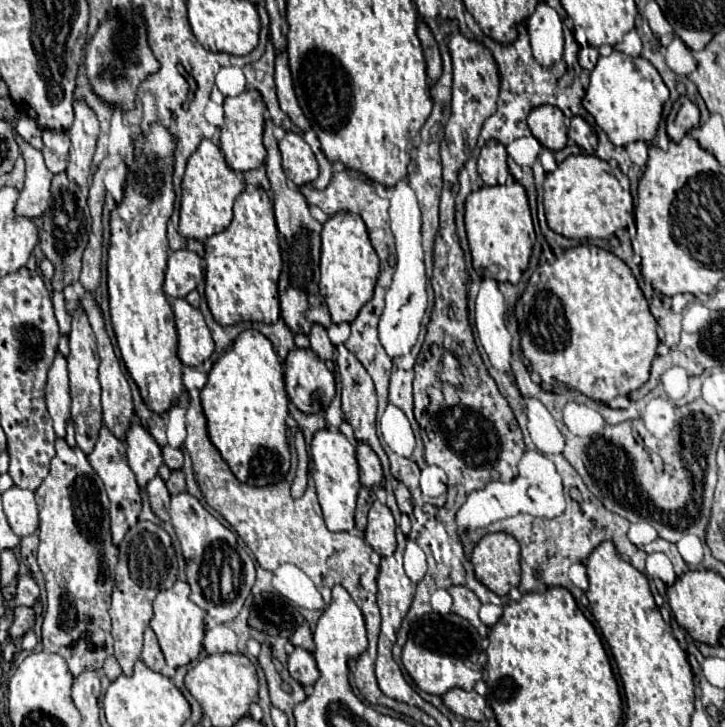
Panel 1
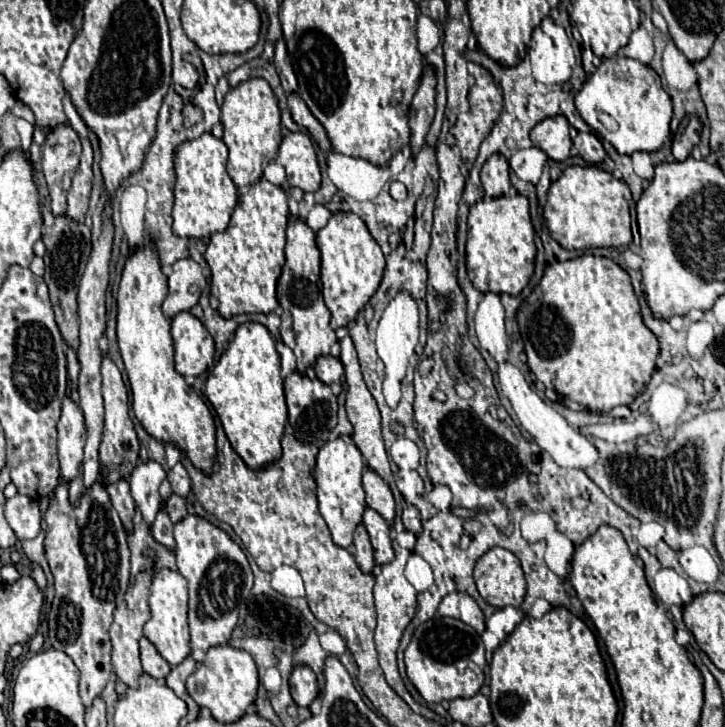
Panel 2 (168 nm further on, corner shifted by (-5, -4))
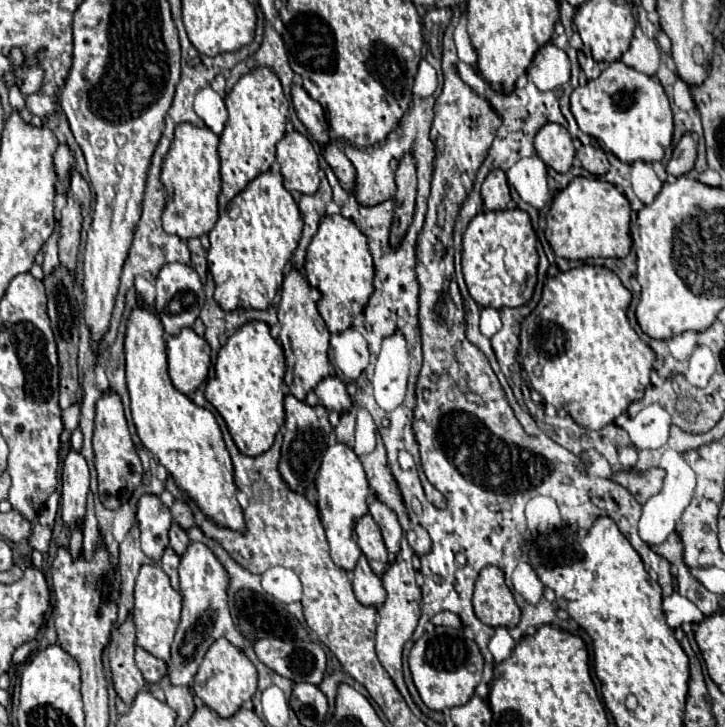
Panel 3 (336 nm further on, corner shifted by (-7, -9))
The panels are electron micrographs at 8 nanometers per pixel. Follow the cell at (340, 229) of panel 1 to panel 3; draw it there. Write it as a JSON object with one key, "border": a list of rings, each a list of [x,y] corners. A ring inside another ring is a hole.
{"border":[[[330,215],[320,219],[318,233],[306,253],[304,265],[308,283],[322,293],[318,309],[326,321],[330,333],[340,333],[352,327],[352,321],[366,307],[370,295],[374,293],[374,261],[368,249],[366,235],[354,225],[352,219],[342,215]]]}

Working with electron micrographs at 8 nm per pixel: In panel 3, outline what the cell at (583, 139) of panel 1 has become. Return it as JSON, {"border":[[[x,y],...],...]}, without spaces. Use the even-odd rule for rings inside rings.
{"border":[[[582,145],[578,151],[576,151],[576,157],[580,159],[582,167],[586,171],[590,171],[592,175],[604,175],[610,167],[608,163],[608,157],[606,153],[600,149],[600,147],[592,147],[592,145]]]}

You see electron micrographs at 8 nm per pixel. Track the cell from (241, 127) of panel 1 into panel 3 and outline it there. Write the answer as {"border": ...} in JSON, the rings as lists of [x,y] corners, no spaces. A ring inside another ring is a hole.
{"border":[[[254,69],[250,75],[244,75],[234,89],[226,95],[228,121],[220,135],[220,175],[222,175],[222,193],[220,193],[220,211],[260,173],[268,171],[276,161],[276,143],[286,133],[288,121],[288,101],[284,97],[278,77],[270,69]]]}

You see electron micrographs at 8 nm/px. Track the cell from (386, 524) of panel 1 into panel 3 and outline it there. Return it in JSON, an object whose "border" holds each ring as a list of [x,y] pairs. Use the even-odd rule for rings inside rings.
{"border":[[[370,515],[360,517],[356,523],[356,535],[358,535],[358,545],[368,557],[368,563],[376,575],[382,575],[384,567],[388,565],[388,549],[384,545],[380,527]]]}

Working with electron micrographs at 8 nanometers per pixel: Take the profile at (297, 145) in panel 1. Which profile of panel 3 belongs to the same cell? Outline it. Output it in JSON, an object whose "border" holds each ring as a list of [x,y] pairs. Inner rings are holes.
{"border":[[[298,131],[286,133],[276,147],[276,161],[280,163],[280,173],[288,191],[300,191],[304,195],[318,191],[318,153],[306,135]]]}

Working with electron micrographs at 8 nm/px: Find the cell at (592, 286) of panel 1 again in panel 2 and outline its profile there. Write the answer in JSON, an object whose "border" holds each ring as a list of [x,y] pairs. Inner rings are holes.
{"border":[[[580,256],[580,258],[574,258],[574,260],[566,260],[566,262],[558,262],[558,264],[550,266],[544,272],[540,284],[532,290],[532,294],[518,308],[518,326],[520,326],[520,336],[522,336],[522,342],[524,342],[524,352],[526,352],[526,358],[528,358],[528,368],[536,376],[536,380],[542,382],[546,388],[552,386],[560,396],[564,396],[564,398],[568,398],[568,400],[572,400],[572,402],[588,408],[588,410],[608,412],[608,410],[612,410],[614,406],[620,406],[620,404],[628,406],[646,388],[646,384],[648,384],[648,380],[654,372],[656,358],[658,358],[658,340],[642,322],[640,304],[638,304],[638,298],[632,290],[630,276],[614,260],[608,260],[604,256]]]}

